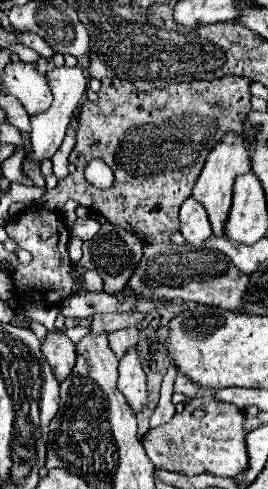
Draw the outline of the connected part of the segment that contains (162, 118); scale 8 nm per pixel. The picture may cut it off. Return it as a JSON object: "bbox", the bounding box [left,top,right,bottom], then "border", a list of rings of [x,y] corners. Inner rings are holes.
{"bbox":[43,76,251,244],"border":[[[223,76],[211,82],[175,82],[165,88],[155,88],[155,92],[139,92],[129,80],[103,78],[99,98],[81,106],[77,144],[69,154],[69,162],[73,162],[77,170],[59,180],[53,190],[45,192],[43,206],[61,212],[67,200],[75,200],[77,204],[99,210],[113,226],[135,234],[145,244],[171,242],[171,236],[179,232],[179,206],[191,196],[209,150],[221,140],[225,132],[243,130],[243,120],[251,112],[249,100],[249,82],[241,76]],[[91,160],[103,160],[113,170],[115,182],[111,188],[101,190],[87,182],[83,172]]]}

